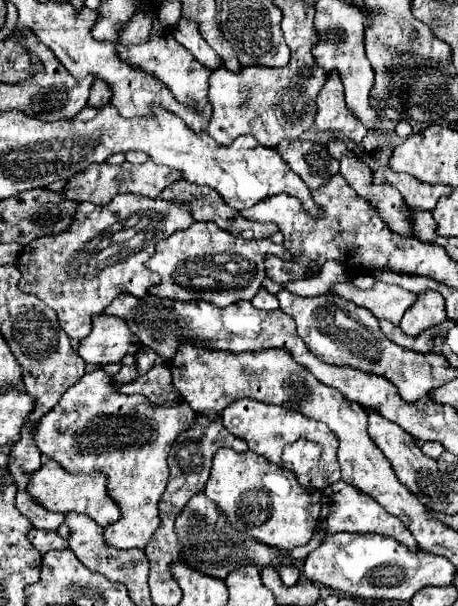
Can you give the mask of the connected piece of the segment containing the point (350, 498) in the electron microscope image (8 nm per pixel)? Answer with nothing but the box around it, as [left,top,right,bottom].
[318,480,418,552]

